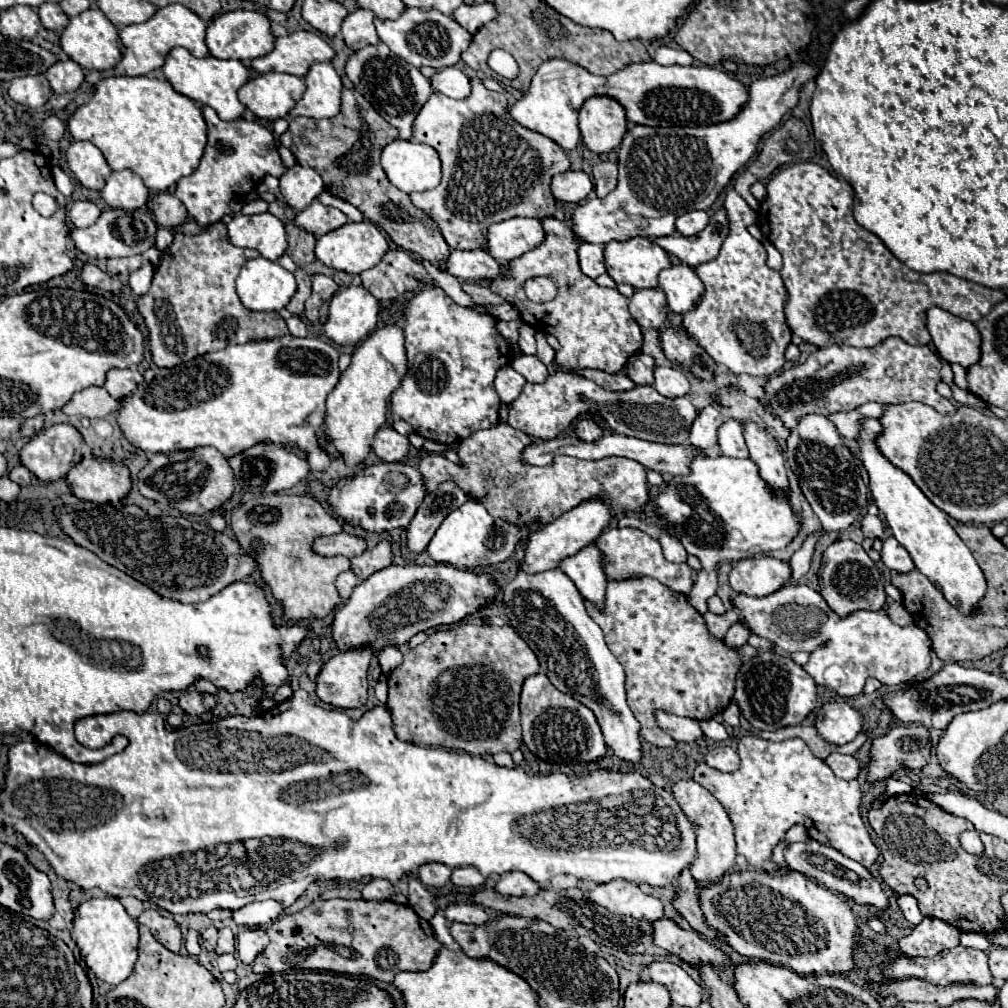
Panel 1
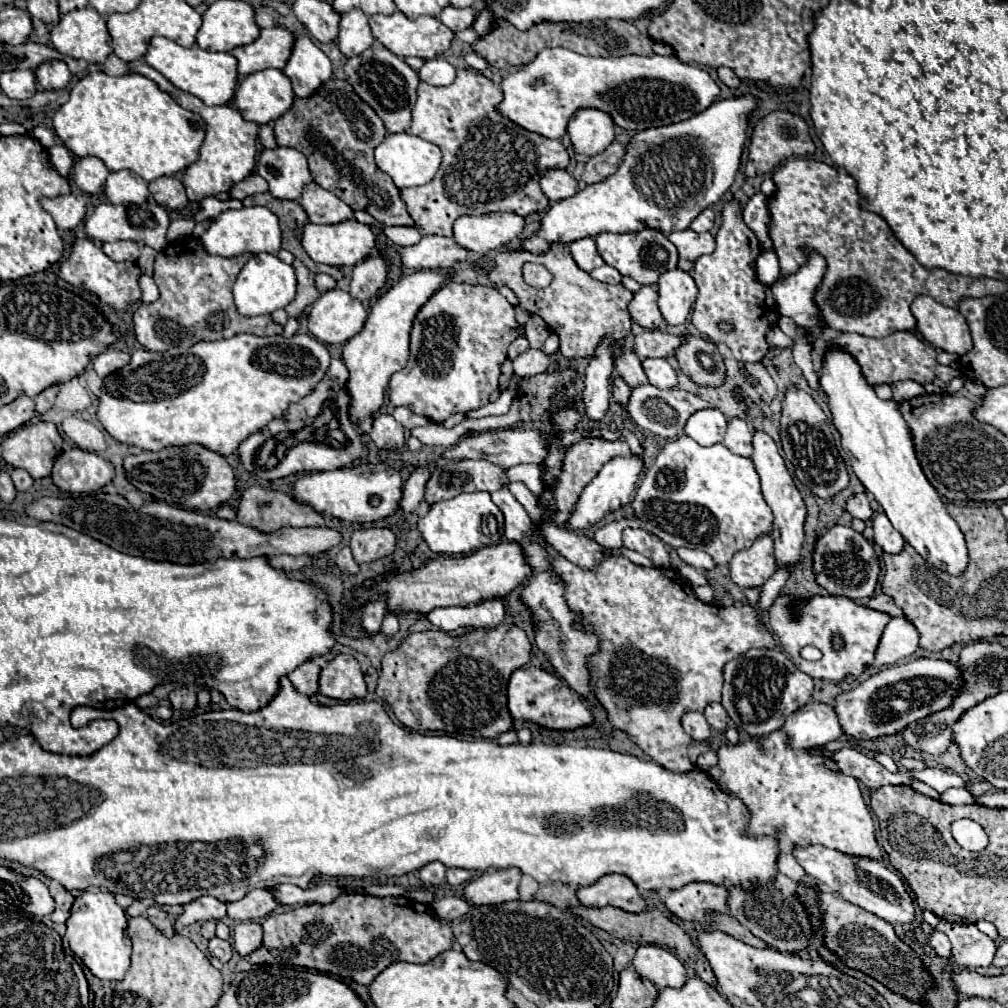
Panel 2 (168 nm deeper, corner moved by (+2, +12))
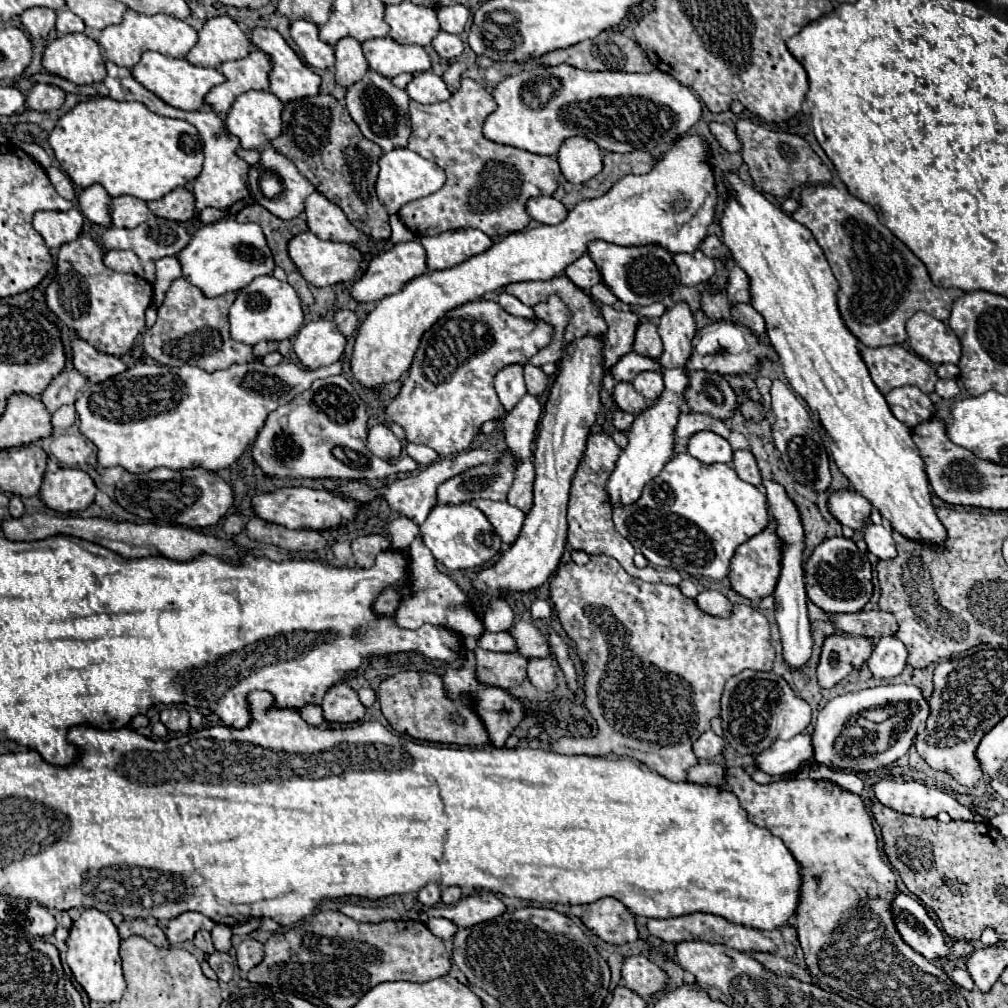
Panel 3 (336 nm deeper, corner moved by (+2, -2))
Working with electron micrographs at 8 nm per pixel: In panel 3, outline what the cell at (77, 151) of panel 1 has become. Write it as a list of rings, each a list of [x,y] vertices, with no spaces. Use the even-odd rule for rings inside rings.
[[[93,184],[81,190],[77,196],[77,208],[89,222],[103,228],[111,226],[111,196],[105,192],[103,186]]]

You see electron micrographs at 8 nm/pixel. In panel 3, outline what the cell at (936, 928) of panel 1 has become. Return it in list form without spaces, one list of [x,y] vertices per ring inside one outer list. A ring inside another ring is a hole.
[[[955,968],[955,970],[953,970],[953,980],[957,982],[957,986],[961,986],[961,988],[965,988],[965,990],[973,990],[973,988],[975,988],[969,972],[965,972],[963,968]]]

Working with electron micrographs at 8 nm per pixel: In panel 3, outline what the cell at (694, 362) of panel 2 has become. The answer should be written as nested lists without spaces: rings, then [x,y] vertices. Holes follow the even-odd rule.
[[[697,370],[689,372],[685,400],[691,412],[707,414],[717,420],[733,418],[737,410],[737,394],[721,374]]]

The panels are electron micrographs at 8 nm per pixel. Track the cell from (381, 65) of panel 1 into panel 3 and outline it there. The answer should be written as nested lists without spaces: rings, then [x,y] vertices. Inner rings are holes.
[[[369,70],[357,84],[353,84],[347,90],[345,104],[347,104],[347,110],[353,118],[353,122],[359,126],[361,134],[367,140],[375,142],[377,146],[381,146],[383,152],[407,146],[407,138],[411,134],[411,122],[409,122],[409,114],[407,114],[409,96],[405,90],[395,88],[389,78]]]

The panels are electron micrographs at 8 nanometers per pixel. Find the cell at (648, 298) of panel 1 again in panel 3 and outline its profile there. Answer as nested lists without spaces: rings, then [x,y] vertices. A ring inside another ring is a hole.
[[[649,320],[641,322],[635,334],[635,344],[633,344],[633,352],[645,356],[645,358],[659,358],[659,354],[663,352],[663,344],[661,338],[657,334],[657,326]]]

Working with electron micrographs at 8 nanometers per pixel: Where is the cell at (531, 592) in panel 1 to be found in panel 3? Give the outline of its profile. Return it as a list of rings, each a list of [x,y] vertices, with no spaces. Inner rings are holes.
[[[475,500],[471,504],[479,510],[483,510],[483,514],[493,524],[495,532],[499,534],[499,538],[505,544],[515,542],[515,532],[521,532],[523,520],[527,516],[523,510],[519,510],[507,502],[493,502],[493,500]]]

